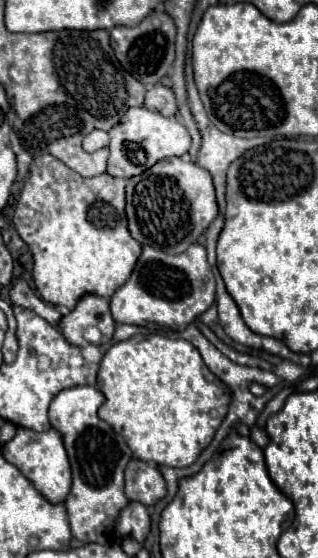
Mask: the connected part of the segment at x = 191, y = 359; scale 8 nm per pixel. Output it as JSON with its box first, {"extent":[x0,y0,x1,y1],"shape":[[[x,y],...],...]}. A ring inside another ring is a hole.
{"extent":[97,334,231,468],"shape":[[[135,334],[129,340],[113,344],[101,358],[97,390],[105,396],[105,402],[99,408],[99,418],[125,438],[133,456],[173,468],[185,468],[197,460],[201,450],[213,440],[213,434],[225,418],[231,400],[225,384],[209,372],[193,344],[187,340],[171,340],[161,334]]]}

